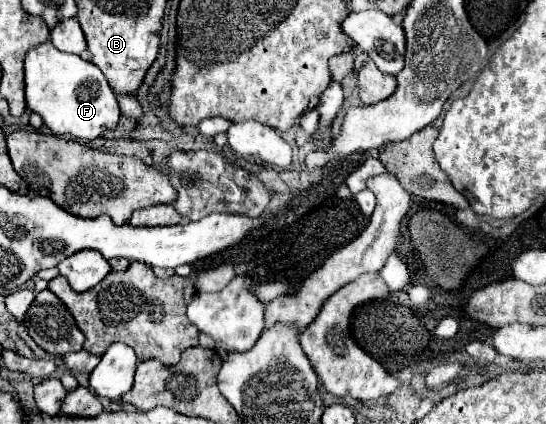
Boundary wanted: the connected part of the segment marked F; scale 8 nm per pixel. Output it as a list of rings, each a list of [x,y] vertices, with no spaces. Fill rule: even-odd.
[[[49,40],[25,54],[25,100],[27,108],[39,114],[45,126],[61,136],[71,134],[81,140],[93,140],[119,122],[119,104],[103,72],[81,56],[57,50]]]

